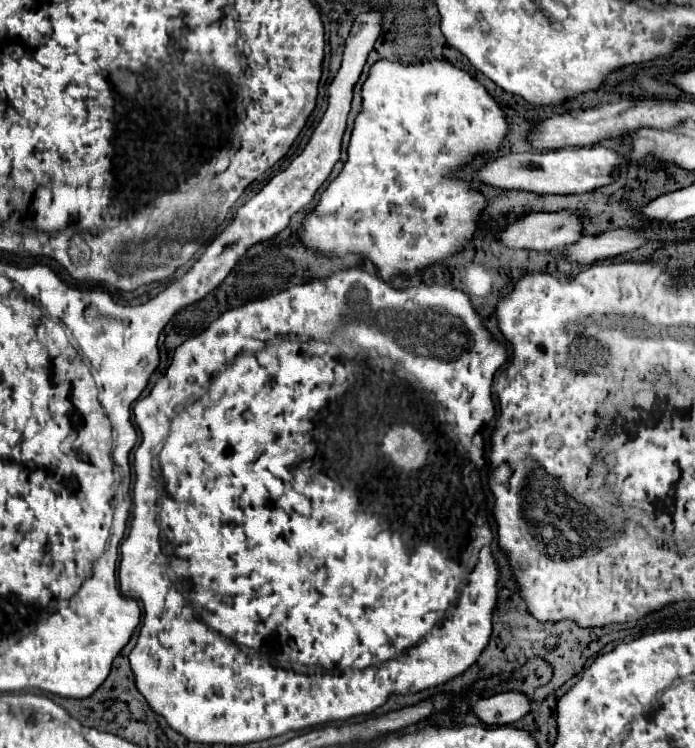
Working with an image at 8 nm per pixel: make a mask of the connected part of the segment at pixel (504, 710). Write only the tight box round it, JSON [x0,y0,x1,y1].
[474,691,532,725]

